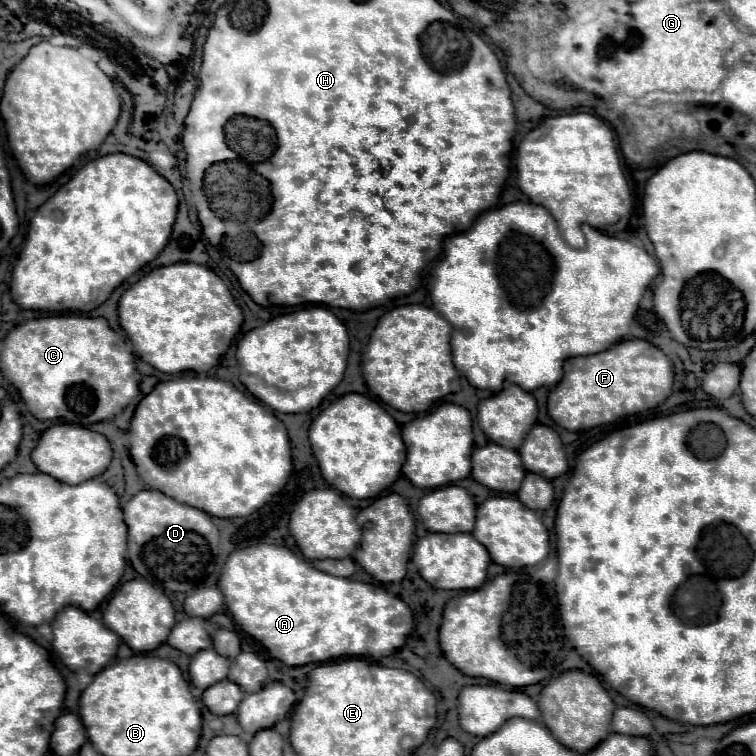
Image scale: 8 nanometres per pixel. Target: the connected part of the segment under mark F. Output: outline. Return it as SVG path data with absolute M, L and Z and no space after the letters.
M622 340L604 352L568 358L564 378L548 394L548 414L566 430L590 430L660 406L670 396L672 382L672 362L660 348L646 340Z

